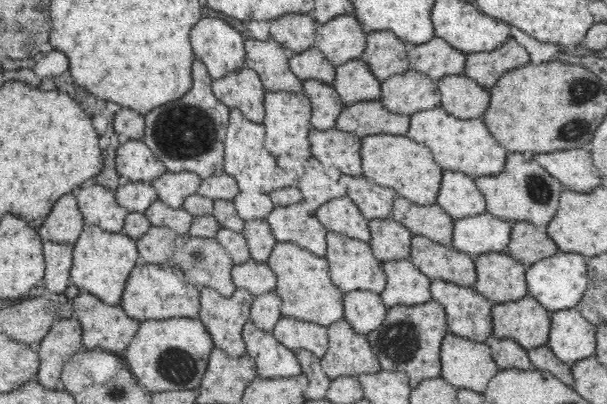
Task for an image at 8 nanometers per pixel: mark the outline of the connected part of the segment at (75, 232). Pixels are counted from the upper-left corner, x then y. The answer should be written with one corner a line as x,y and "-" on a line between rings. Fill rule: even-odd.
73,193
62,195
58,203
50,209
44,223
36,230
43,241
69,243
74,245
82,233
84,216
78,209
78,202

